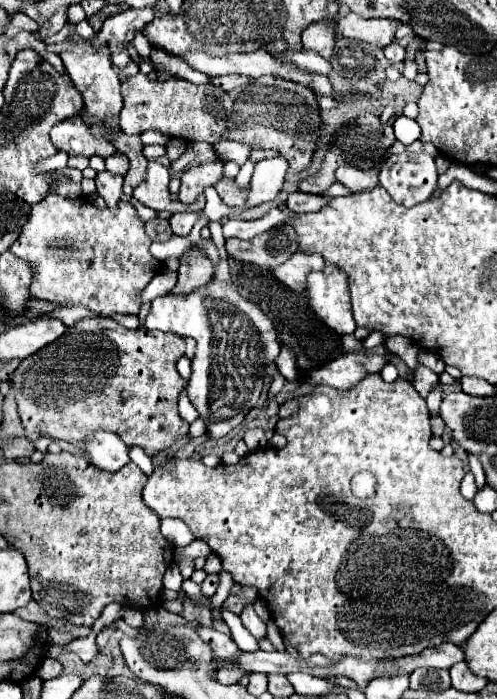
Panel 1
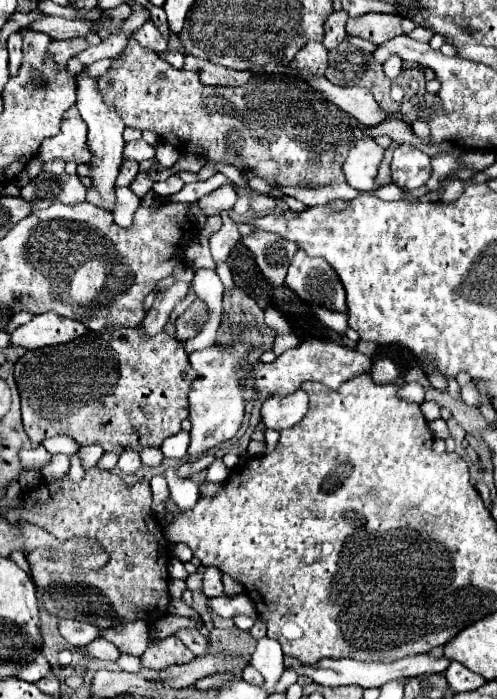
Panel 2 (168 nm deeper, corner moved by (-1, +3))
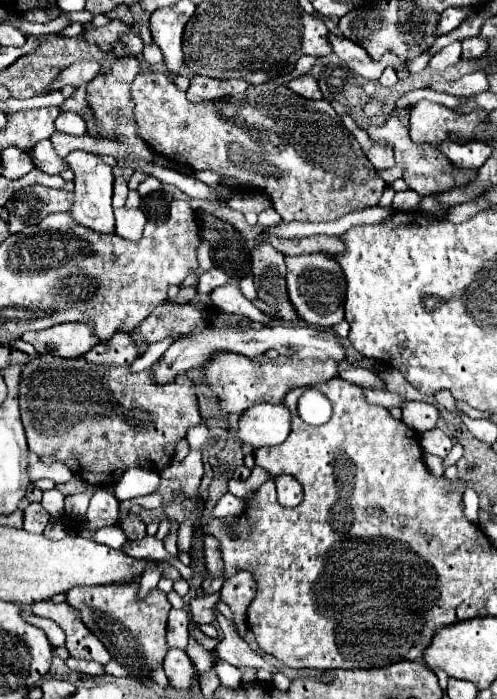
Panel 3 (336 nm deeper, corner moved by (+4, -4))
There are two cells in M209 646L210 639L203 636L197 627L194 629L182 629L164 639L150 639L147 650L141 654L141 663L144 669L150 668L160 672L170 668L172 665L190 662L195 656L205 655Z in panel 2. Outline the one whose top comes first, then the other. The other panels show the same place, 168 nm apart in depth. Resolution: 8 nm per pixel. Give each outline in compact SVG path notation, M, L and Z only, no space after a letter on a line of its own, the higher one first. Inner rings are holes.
M197 627L194 629L178 630L174 635L178 636L195 656L205 655L206 650L210 646L210 639L203 636Z
M174 634L164 639L150 639L147 650L141 654L144 669L160 672L172 665L190 662L195 657L184 642Z

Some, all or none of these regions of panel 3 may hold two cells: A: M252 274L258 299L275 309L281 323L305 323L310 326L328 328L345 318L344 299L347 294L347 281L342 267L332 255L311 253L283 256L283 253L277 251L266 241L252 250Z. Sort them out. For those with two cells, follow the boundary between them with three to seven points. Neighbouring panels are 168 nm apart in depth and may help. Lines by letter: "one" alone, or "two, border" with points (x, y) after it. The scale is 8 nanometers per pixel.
A: two, border (285, 256), (287, 296), (297, 310), (302, 322)

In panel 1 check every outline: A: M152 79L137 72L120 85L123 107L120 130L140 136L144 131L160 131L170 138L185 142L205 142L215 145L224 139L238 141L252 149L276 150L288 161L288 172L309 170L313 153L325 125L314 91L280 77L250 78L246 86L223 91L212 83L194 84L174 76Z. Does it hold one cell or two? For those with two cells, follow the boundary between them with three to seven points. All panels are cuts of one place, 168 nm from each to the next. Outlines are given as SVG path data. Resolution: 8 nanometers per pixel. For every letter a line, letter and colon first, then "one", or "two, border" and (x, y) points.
A: one

